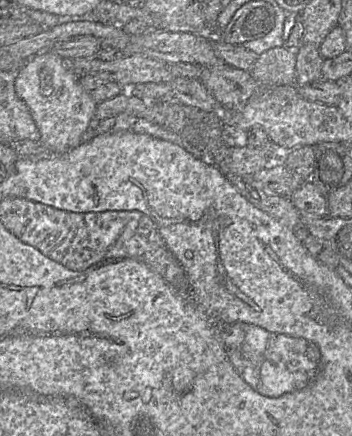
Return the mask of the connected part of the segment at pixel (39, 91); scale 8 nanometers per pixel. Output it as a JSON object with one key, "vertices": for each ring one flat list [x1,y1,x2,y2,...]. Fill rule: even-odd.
{"vertices":[[47,50,25,60,16,73,16,94,27,105,39,130,39,141,49,155,67,153,85,141,86,132,95,118,97,103,80,85,79,77,71,70,71,60]]}

